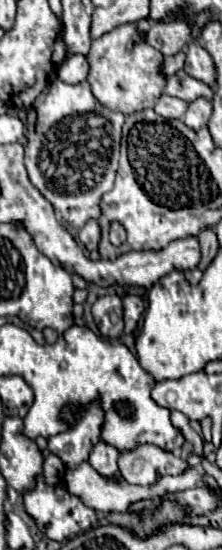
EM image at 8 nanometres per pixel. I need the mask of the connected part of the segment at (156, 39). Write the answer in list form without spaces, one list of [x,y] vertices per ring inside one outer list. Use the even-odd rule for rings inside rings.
[[[174,20],[172,24],[152,24],[146,34],[146,42],[164,56],[170,56],[186,48],[188,40],[192,38],[190,34],[188,24],[182,20]]]

